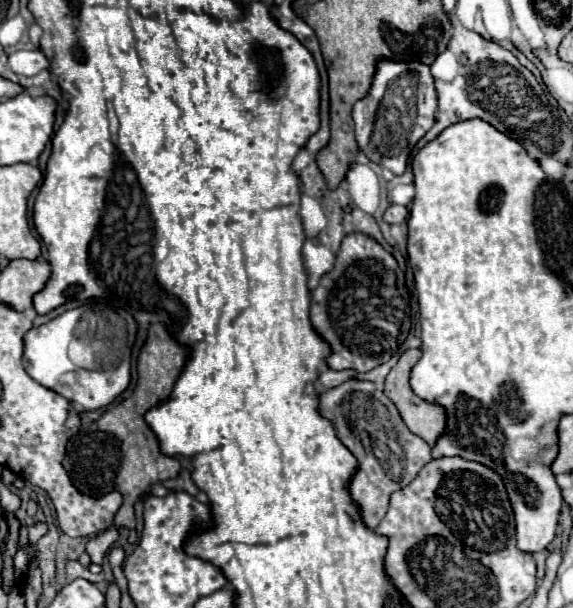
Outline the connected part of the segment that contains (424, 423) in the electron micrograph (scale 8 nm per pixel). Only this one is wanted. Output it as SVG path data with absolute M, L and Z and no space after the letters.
M406 350L406 352L400 356L398 364L390 370L390 374L388 374L388 378L386 378L384 392L386 392L386 396L396 404L396 408L398 408L398 412L400 412L404 424L410 428L410 432L414 432L416 436L420 436L422 440L426 440L430 446L434 446L434 444L438 442L438 438L446 432L446 422L448 422L448 418L446 418L446 410L444 410L442 406L418 398L418 396L414 394L412 386L410 386L410 370L412 370L414 364L420 360L420 356L422 356L420 350Z

